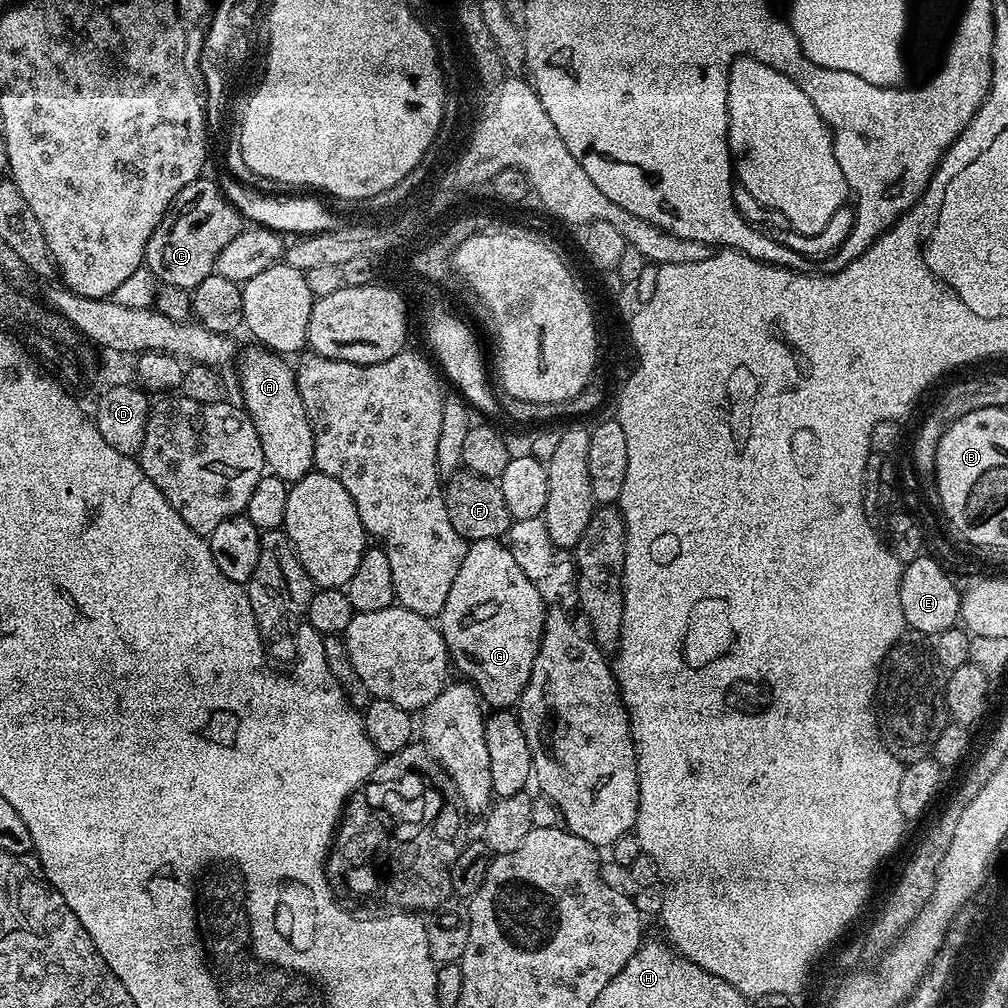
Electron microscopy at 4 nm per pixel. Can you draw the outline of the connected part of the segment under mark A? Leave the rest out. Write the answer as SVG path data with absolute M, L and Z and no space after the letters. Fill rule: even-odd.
M251 346L239 353L240 364L240 396L242 407L248 413L258 430L258 438L262 442L262 454L267 471L273 476L282 478L289 484L301 480L314 468L314 434L306 414L306 406L302 402L302 394L296 385L296 374L291 363L287 364L283 355L270 352L263 346Z

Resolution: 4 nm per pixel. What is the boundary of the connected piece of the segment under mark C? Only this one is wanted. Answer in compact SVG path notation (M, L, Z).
M201 178L190 182L169 206L167 214L158 222L146 246L144 264L161 285L181 290L191 290L202 278L216 271L218 254L246 226L238 209L224 196L215 179Z

